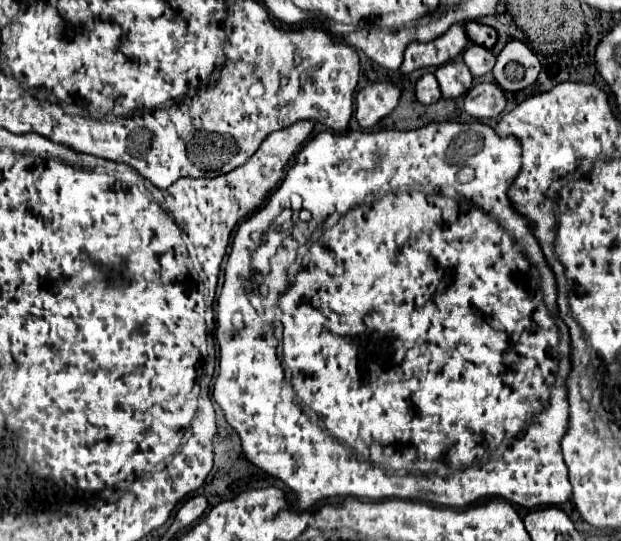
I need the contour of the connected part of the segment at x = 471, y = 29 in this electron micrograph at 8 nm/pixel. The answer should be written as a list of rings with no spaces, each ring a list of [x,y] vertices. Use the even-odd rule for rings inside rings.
[[[466,22],[464,32],[466,32],[468,40],[472,40],[472,42],[484,46],[484,48],[492,48],[494,42],[496,42],[496,36],[498,36],[494,28],[478,24],[478,22]]]

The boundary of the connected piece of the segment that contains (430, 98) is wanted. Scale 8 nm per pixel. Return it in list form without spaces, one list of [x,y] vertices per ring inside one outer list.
[[[424,74],[416,82],[416,98],[422,104],[434,104],[442,98],[442,92],[438,88],[438,80],[434,78],[434,74]]]

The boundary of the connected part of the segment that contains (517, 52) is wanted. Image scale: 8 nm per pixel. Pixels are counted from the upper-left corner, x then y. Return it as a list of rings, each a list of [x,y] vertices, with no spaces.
[[[514,40],[508,42],[496,56],[492,74],[504,92],[518,92],[536,82],[540,68],[536,54],[526,44]]]

